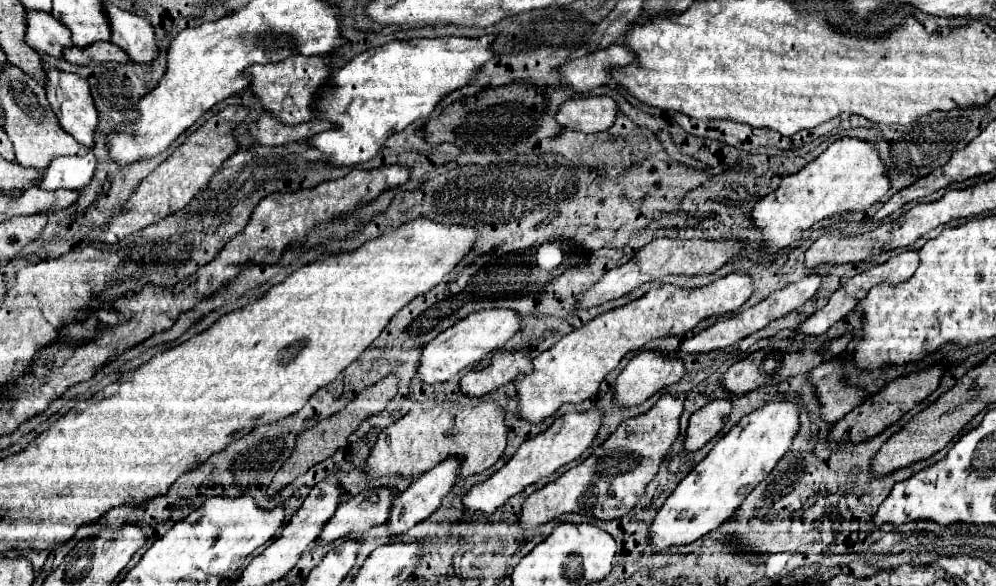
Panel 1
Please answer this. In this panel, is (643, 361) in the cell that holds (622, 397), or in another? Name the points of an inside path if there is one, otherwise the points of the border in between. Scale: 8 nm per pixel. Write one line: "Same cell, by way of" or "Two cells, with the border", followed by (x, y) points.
Same cell, by way of (627, 379)

